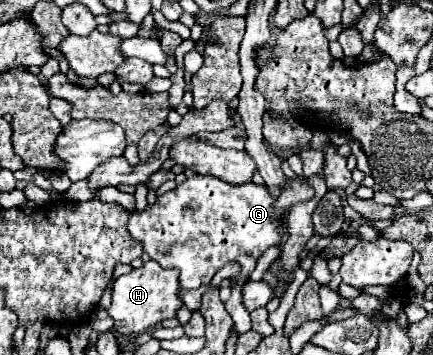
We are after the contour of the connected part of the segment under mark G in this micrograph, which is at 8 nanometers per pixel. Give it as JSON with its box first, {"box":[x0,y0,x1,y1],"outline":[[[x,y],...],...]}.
{"box":[128,174,314,334],"outline":[[[196,174],[194,178],[184,180],[182,184],[178,184],[174,190],[162,194],[156,198],[154,204],[148,204],[142,212],[134,210],[130,214],[130,222],[128,222],[128,230],[134,238],[138,238],[144,246],[144,252],[156,260],[162,268],[178,268],[180,270],[180,284],[182,288],[200,288],[202,284],[208,284],[212,280],[212,276],[226,264],[226,262],[240,262],[242,272],[232,278],[232,282],[238,284],[238,288],[232,288],[232,296],[226,302],[226,310],[234,320],[236,330],[242,334],[246,330],[252,328],[250,322],[250,314],[246,312],[246,308],[242,308],[242,300],[240,300],[240,288],[242,284],[248,280],[248,276],[254,270],[254,264],[258,260],[258,256],[268,250],[271,246],[275,246],[282,240],[282,234],[278,232],[280,222],[284,226],[284,218],[288,214],[288,210],[296,204],[296,202],[308,202],[314,198],[314,188],[308,184],[306,178],[286,178],[286,182],[282,184],[282,190],[278,196],[274,196],[270,192],[270,188],[266,184],[254,184],[254,182],[246,182],[246,184],[226,184],[224,180],[216,178],[216,176],[202,176]]]}

